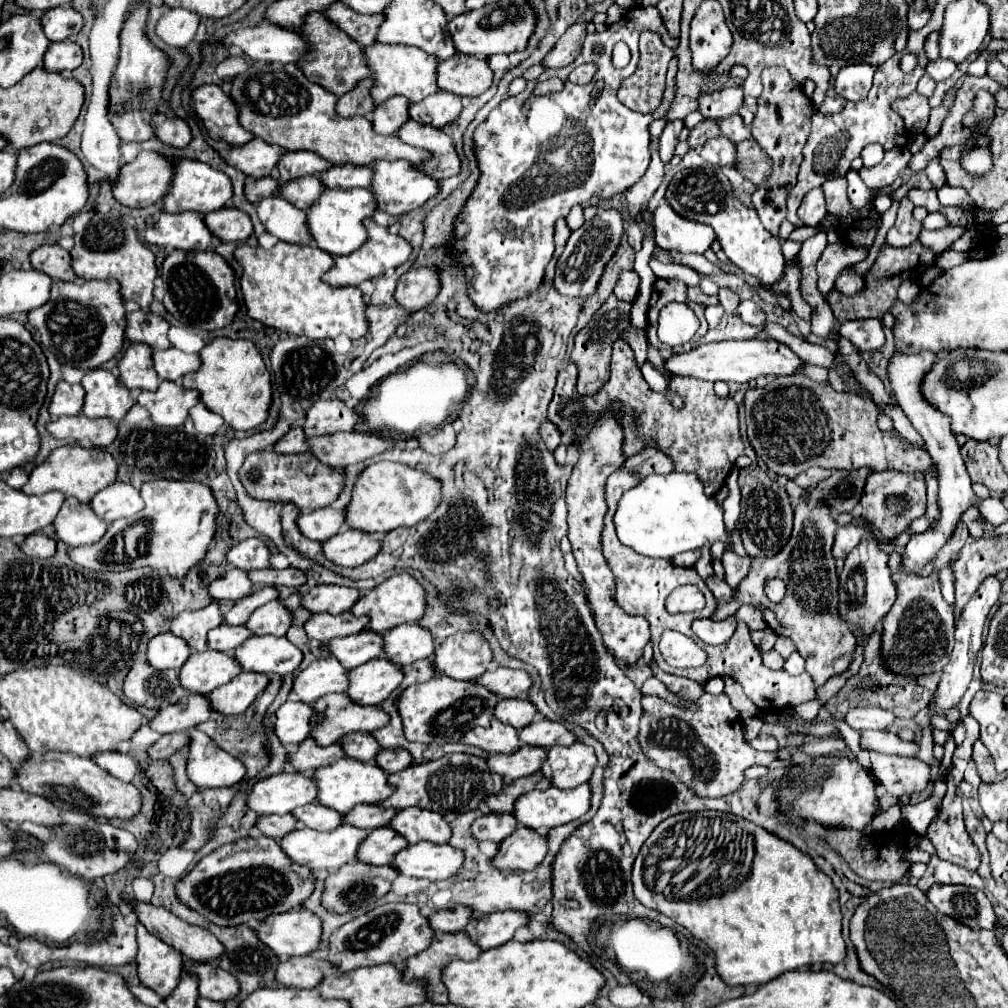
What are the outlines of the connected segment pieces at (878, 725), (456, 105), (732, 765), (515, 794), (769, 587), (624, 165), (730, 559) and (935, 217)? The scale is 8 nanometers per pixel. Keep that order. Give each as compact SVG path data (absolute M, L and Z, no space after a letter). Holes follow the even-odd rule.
M858 707L846 715L846 723L856 731L888 729L894 723L894 719L896 717L890 711L884 711L880 707Z
M440 91L440 95L432 95L420 103L412 103L410 117L418 123L426 123L436 129L442 129L444 125L458 119L460 111L462 111L460 97Z
M704 693L696 703L700 705L698 713L690 713L672 707L654 695L642 699L644 715L640 719L640 747L658 767L676 771L676 775L680 775L680 779L684 779L698 795L722 797L742 785L744 771L750 765L770 765L772 761L778 761L778 751L756 751L746 743L742 719L724 693Z
M534 773L534 775L528 775L528 777L522 777L522 779L508 783L500 795L492 795L492 797L484 799L484 803L496 813L512 813L514 803L520 795L530 793L534 789L548 789L548 787L552 787L552 783L548 779L544 779L544 775Z
M774 579L774 581L768 581L766 583L766 595L772 603L780 603L780 599L786 597L786 589L784 589L784 583L780 579Z
M632 7L624 13L624 17L608 25L604 33L588 35L584 41L584 49L580 57L564 67L564 69L546 69L536 81L528 81L528 87L516 95L504 99L496 109L490 111L488 119L480 123L474 131L474 147L476 147L476 159L480 165L480 181L476 185L476 191L470 195L460 219L456 219L456 249L458 259L466 267L466 279L468 279L468 291L472 295L472 301L476 307L482 307L482 311L496 311L504 303L510 303L518 297L524 297L532 293L544 279L544 269L554 253L554 225L558 217L566 217L572 205L586 203L592 195L598 195L600 199L610 199L612 195L618 195L626 189L630 189L648 169L650 163L650 123L654 119L666 117L668 109L672 107L674 95L676 95L676 71L678 71L678 59L672 57L668 65L668 85L664 93L664 103L654 111L652 115L642 115L632 109L626 109L616 97L618 87L626 77L630 77L638 65L640 53L638 53L638 35L640 31L650 29L656 31L664 45L670 49L678 47L678 39L670 37L662 15L656 7ZM624 41L632 51L632 61L624 69L616 69L610 61L614 43ZM602 45L602 53L596 53L594 49ZM580 63L596 63L598 73L588 85L574 85L568 83L570 71ZM550 77L558 77L564 81L564 89L556 93L546 95L534 95L534 87L540 81L546 81ZM598 79L604 79L604 89L598 95L596 103L590 107L590 91L594 89L594 83Z
M724 551L722 565L726 571L726 583L728 585L740 585L744 581L744 577L748 575L752 561L754 561L754 557L750 557L750 555L738 557L738 555L732 555L730 551Z
M928 213L926 219L922 221L924 229L944 229L948 227L948 219L942 213Z

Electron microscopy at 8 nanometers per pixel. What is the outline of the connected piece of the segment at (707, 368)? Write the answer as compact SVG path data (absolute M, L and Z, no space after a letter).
M742 339L742 341L718 341L694 347L686 353L678 353L666 359L668 371L676 375L688 375L704 381L736 381L748 383L762 375L794 375L804 367L804 361L784 343L774 339Z

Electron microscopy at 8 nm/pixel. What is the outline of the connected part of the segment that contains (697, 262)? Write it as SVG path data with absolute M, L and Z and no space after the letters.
M670 253L672 255L672 259L676 261L676 263L684 263L684 265L688 265L688 267L692 267L692 269L696 269L696 271L700 271L700 273L722 273L716 265L712 265L704 255L680 255L680 253Z

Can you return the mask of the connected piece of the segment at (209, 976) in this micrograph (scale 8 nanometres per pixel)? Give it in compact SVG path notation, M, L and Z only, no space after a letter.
M194 963L188 971L200 977L200 985L198 985L200 997L228 1003L236 999L240 993L238 979L232 973L220 969L216 963Z

